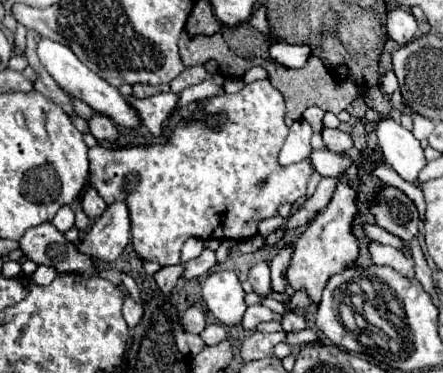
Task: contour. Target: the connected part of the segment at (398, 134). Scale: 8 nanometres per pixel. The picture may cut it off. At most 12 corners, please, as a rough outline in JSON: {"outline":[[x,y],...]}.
{"outline":[[393,119],[375,123],[387,165],[415,183],[427,165],[421,143]]}

